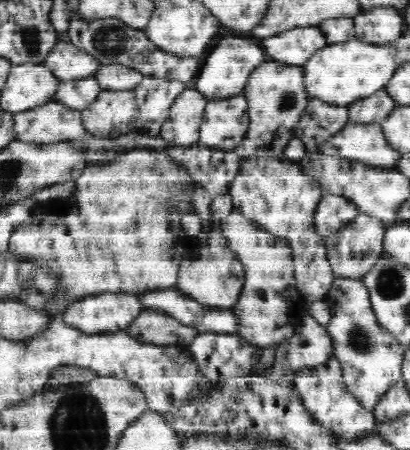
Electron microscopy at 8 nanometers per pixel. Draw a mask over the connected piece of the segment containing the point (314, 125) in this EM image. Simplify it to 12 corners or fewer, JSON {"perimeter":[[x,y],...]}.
{"perimeter":[[310,98],[295,135],[308,152],[345,127],[348,106]]}

